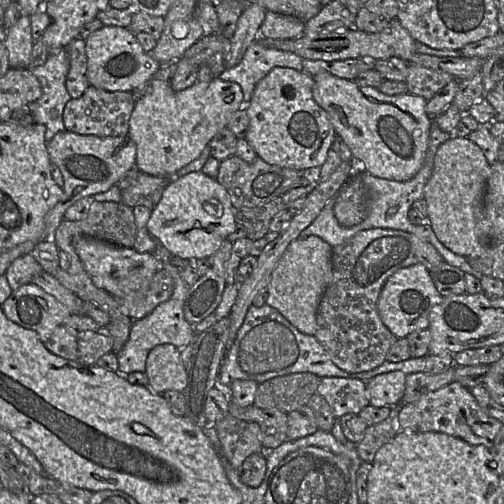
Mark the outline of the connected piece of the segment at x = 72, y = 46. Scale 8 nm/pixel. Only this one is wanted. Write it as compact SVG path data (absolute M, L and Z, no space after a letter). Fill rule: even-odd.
M76 38L64 47L70 61L66 88L70 97L74 99L82 96L89 86L85 46L84 40Z

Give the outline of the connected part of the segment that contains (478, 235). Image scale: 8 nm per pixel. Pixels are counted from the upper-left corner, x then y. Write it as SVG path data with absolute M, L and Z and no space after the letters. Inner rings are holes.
M452 136L438 148L432 175L424 187L429 224L437 238L465 258L479 257L487 249L488 220L483 200L490 174L491 164L481 148L467 137Z

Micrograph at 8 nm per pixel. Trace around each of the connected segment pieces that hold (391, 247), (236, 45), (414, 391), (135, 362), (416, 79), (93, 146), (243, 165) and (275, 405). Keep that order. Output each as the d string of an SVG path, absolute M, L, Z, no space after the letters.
M373 228L373 229L360 231L353 237L343 242L342 244L333 247L332 256L333 256L332 282L326 289L322 297L322 300L320 302L320 305L318 307L317 331L314 336L321 343L321 345L323 346L326 353L328 354L330 359L333 361L333 363L337 365L340 369L346 372L349 372L349 373L365 372L365 371L372 370L374 368L377 368L378 366L380 366L382 363L386 361L386 355L388 351L398 339L382 322L379 316L379 313L378 313L378 309L377 309L378 298L388 278L397 270L404 268L404 267L411 266L416 263L423 264L429 271L431 271L434 268L437 268L439 265L441 265L445 261L442 255L438 252L438 250L431 243L419 238L415 234L412 234L406 231L402 231L402 230L395 230L395 229L389 229L389 228Z
M246 4L238 19L234 34L230 39L231 50L225 63L226 69L236 66L241 61L247 48L258 39L266 12L258 4Z
M453 365L439 374L427 374L426 372L406 374L406 389L399 405L415 402L422 395L438 390L454 381L456 367Z
M158 243L154 255L161 261L161 269L170 274L174 281L174 291L171 297L160 303L150 314L139 320L133 320L129 338L123 348L116 354L118 373L127 376L133 372L144 372L146 360L150 351L162 344L172 344L179 349L190 345L197 337L195 327L184 316L184 303L190 286L181 278L178 268L170 264L172 255Z
M409 65L405 81L409 91L407 94L418 95L429 101L453 79L454 76L443 71Z
M62 131L46 143L51 163L58 167L63 179L62 199L45 215L44 239L54 240L56 229L64 219L65 211L78 200L105 192L117 185L121 177L135 168L136 144L128 137L98 137Z
M236 155L230 156L220 162L217 181L228 191L235 209L248 209L262 206L278 197L282 197L287 191L320 181L320 168L306 170L294 170L267 163L257 157L252 163L248 163Z
M310 372L271 378L258 385L253 405L261 409L279 409L288 414L308 403L317 393L320 380Z

